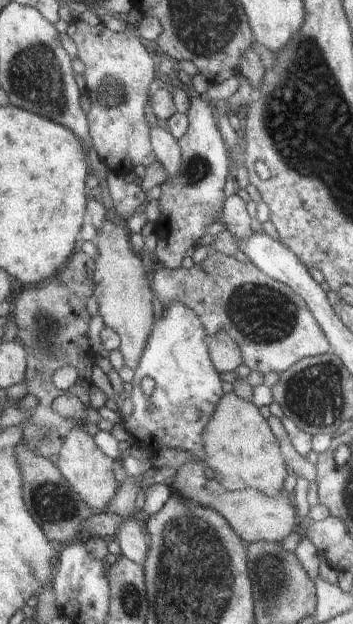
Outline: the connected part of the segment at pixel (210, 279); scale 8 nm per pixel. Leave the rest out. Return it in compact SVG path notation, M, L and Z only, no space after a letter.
M212 245L206 246L206 250L208 257L189 269L170 269L164 265L156 265L151 275L152 291L156 293L164 308L168 304L184 302L201 319L210 337L218 332L228 334L241 349L243 364L250 371L259 371L262 374L274 371L281 374L304 358L330 353L328 337L307 302L295 290L284 285L284 282L268 277L252 262L240 262L234 256L228 257Z

